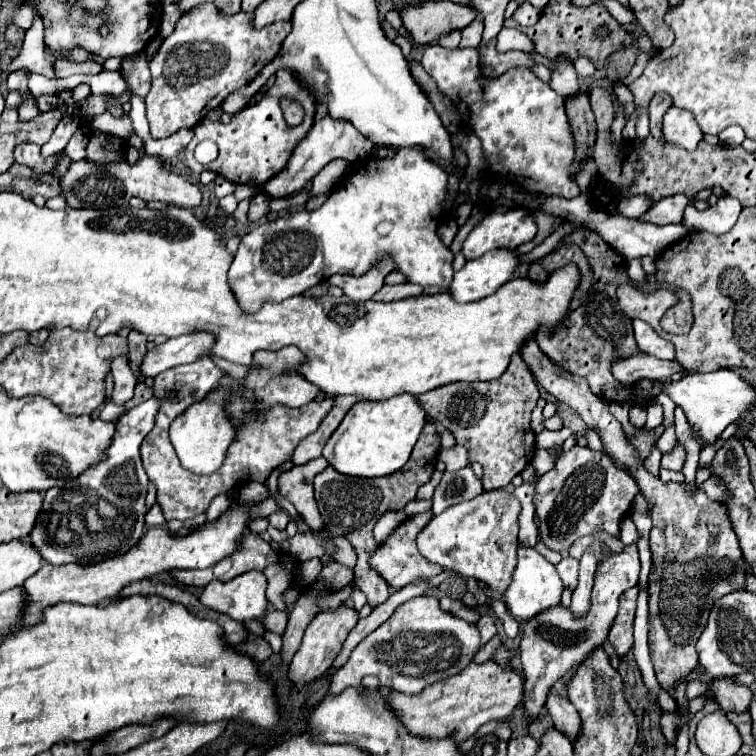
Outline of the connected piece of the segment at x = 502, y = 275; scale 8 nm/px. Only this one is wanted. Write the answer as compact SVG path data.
M492 250L486 252L484 256L476 258L476 260L468 260L466 266L454 274L454 280L450 284L450 292L456 298L456 302L476 302L482 300L490 294L494 294L500 286L504 286L504 282L510 280L510 276L516 272L516 268L520 266L520 256L514 250Z

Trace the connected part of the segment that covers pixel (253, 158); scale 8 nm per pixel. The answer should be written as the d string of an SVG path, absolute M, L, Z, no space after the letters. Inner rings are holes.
M278 70L276 72L276 82L270 90L264 92L262 100L256 104L256 106L246 106L244 110L236 112L232 116L232 122L230 124L222 124L222 122L212 122L212 120L202 120L196 128L194 128L194 138L192 142L186 146L186 156L184 156L184 162L194 170L194 172L204 172L204 170L210 170L210 172L216 172L220 176L224 176L226 180L234 182L234 184L248 184L248 186L262 186L266 180L270 180L272 176L276 176L284 166L286 162L290 160L292 156L292 150L296 148L296 144L308 134L308 130L312 128L312 122L314 122L314 108L316 108L316 102L314 102L314 96L302 88L294 76L288 72L288 70ZM280 100L296 100L306 116L304 116L304 122L298 124L298 126L288 126L288 122L284 120L284 114L282 114L282 106L280 106ZM202 140L212 140L218 144L218 158L210 164L198 164L196 158L194 158L194 148L198 142Z

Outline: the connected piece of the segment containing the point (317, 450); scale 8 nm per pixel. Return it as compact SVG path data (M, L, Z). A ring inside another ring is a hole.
M336 396L336 402L332 406L332 410L328 412L328 416L322 420L320 428L316 432L312 432L310 436L306 436L298 448L292 454L292 462L294 464L306 464L318 456L322 456L322 448L328 442L332 432L338 428L338 424L342 422L344 414L358 402L356 396Z

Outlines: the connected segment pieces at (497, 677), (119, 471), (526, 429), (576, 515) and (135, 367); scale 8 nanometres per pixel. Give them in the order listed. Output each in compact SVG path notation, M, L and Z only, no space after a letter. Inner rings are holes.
M494 660L484 664L470 664L460 674L438 680L436 684L424 688L420 696L390 694L390 708L402 716L404 726L412 734L428 738L444 738L454 734L456 742L464 742L478 732L480 726L492 720L506 720L524 702L526 678L512 664L500 666Z
M150 400L134 406L116 422L116 436L108 448L108 460L96 468L88 468L76 480L62 488L50 488L44 498L40 520L30 534L30 542L40 548L40 554L50 564L96 564L126 552L144 534L144 496L148 476L140 460L140 444L154 428L160 400Z
M512 356L512 362L510 362L510 366L508 366L508 372L504 372L504 376L500 376L500 378L496 378L496 380L492 380L492 382L472 382L472 384L460 382L460 384L446 384L444 388L436 388L436 390L432 390L432 392L428 392L428 394L422 394L422 396L420 396L420 404L424 406L424 410L428 412L428 416L430 416L432 420L440 422L444 428L448 428L448 430L454 434L454 438L456 438L458 444L464 444L464 448L468 448L470 462L482 464L482 468L484 468L484 476L482 476L484 490L494 490L494 488L504 488L504 486L508 486L510 480L512 480L516 474L520 474L520 472L530 464L530 460L532 460L532 456L534 456L534 434L532 434L532 428L530 428L530 414L532 414L532 410L536 408L538 398L540 398L538 384L536 384L536 380L534 380L534 374L528 370L528 364L522 360L522 356ZM530 434L532 434L532 450L528 450L528 442L526 442L526 438L528 438Z
M574 446L568 452L562 452L556 466L540 476L534 494L534 506L538 516L538 528L542 542L560 552L594 530L604 530L612 536L618 536L620 516L624 516L640 492L638 484L630 474L616 468L604 452L596 452L588 446Z
M130 330L128 334L128 358L130 358L130 368L136 376L140 376L140 364L146 356L146 342L148 342L148 336L144 336L142 332L134 332Z

